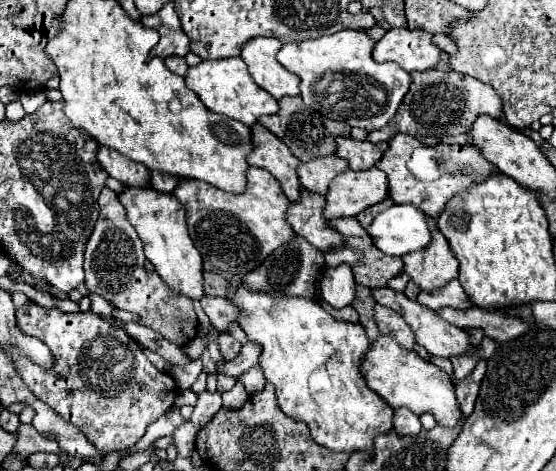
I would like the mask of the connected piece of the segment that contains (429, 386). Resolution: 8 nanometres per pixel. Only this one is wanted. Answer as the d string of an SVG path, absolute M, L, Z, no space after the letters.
M379 336L369 350L361 358L361 374L365 376L367 386L377 392L391 408L405 406L415 414L429 412L445 426L455 426L457 420L463 416L461 410L457 410L457 398L455 398L455 386L449 380L449 376L439 370L435 364L425 362L417 352L405 350L395 342L393 336Z

